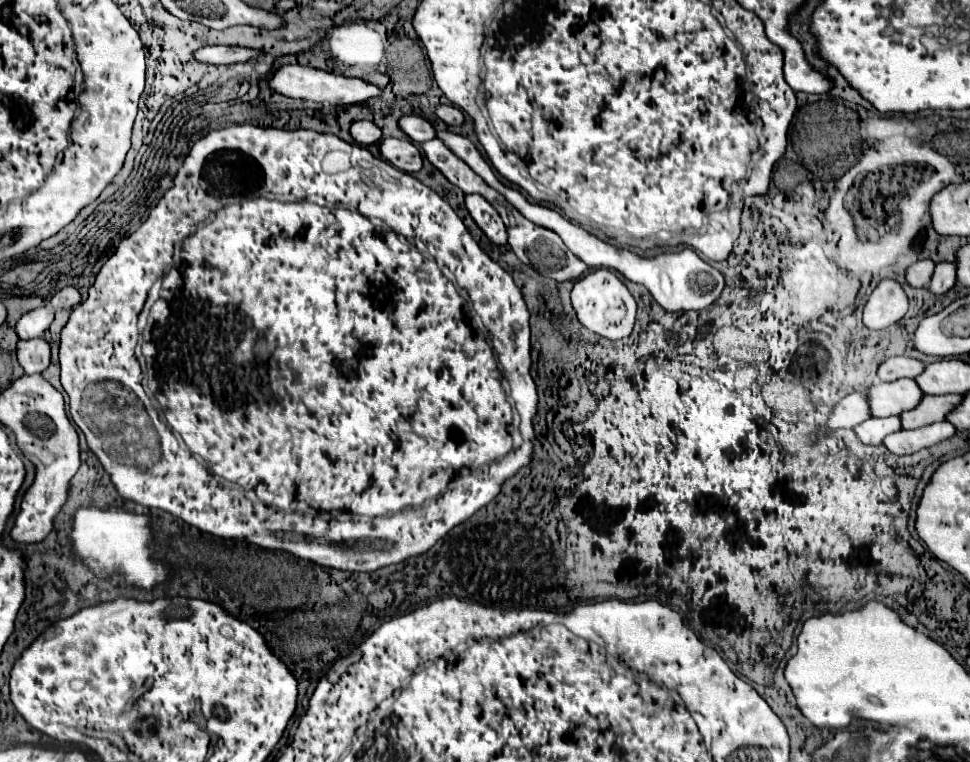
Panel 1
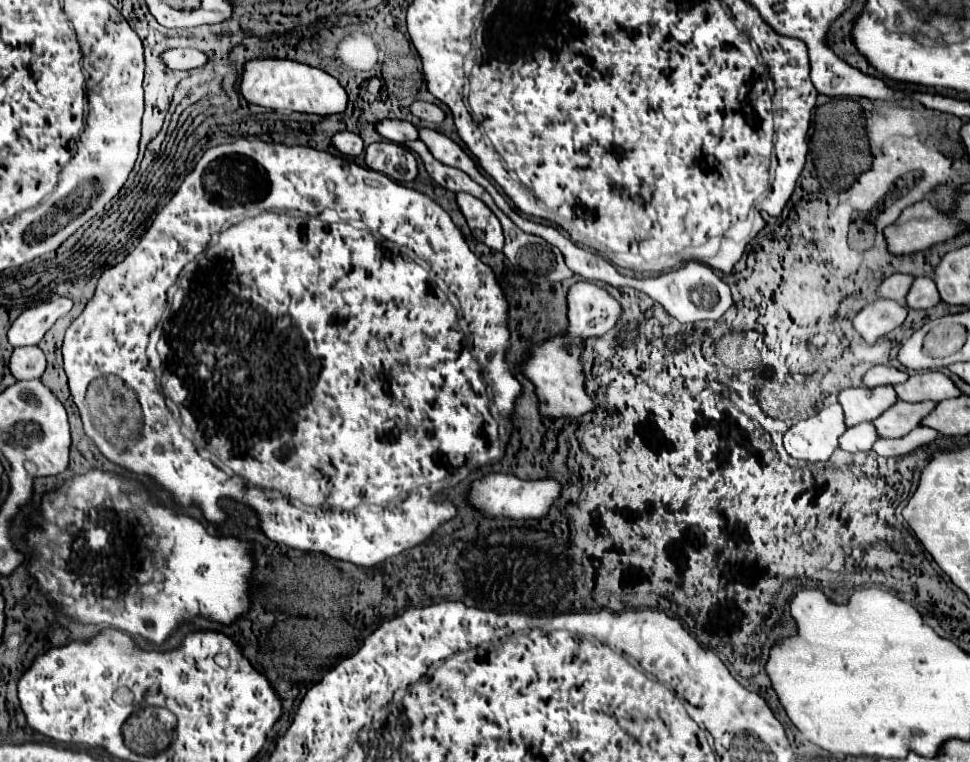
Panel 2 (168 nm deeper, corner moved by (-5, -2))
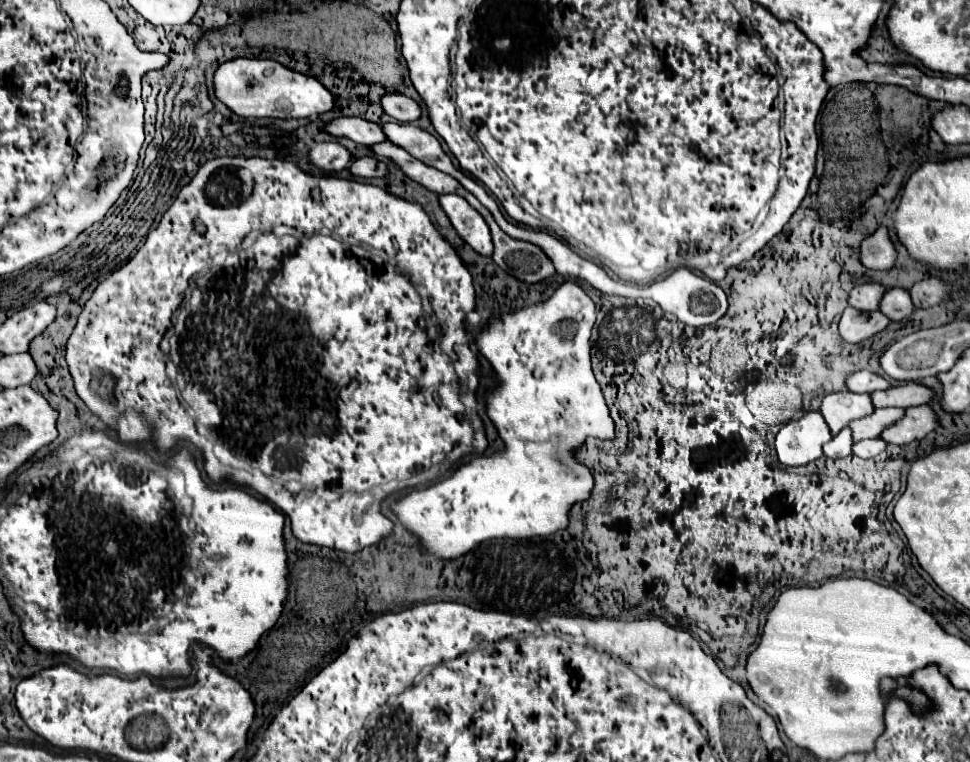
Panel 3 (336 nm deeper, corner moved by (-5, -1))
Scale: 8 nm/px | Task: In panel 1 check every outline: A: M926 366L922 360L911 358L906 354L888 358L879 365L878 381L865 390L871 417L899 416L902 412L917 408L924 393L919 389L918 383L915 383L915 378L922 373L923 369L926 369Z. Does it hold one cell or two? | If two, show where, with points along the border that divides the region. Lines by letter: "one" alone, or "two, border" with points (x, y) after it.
A: two, border (914, 379), (898, 378), (894, 381), (877, 381)

